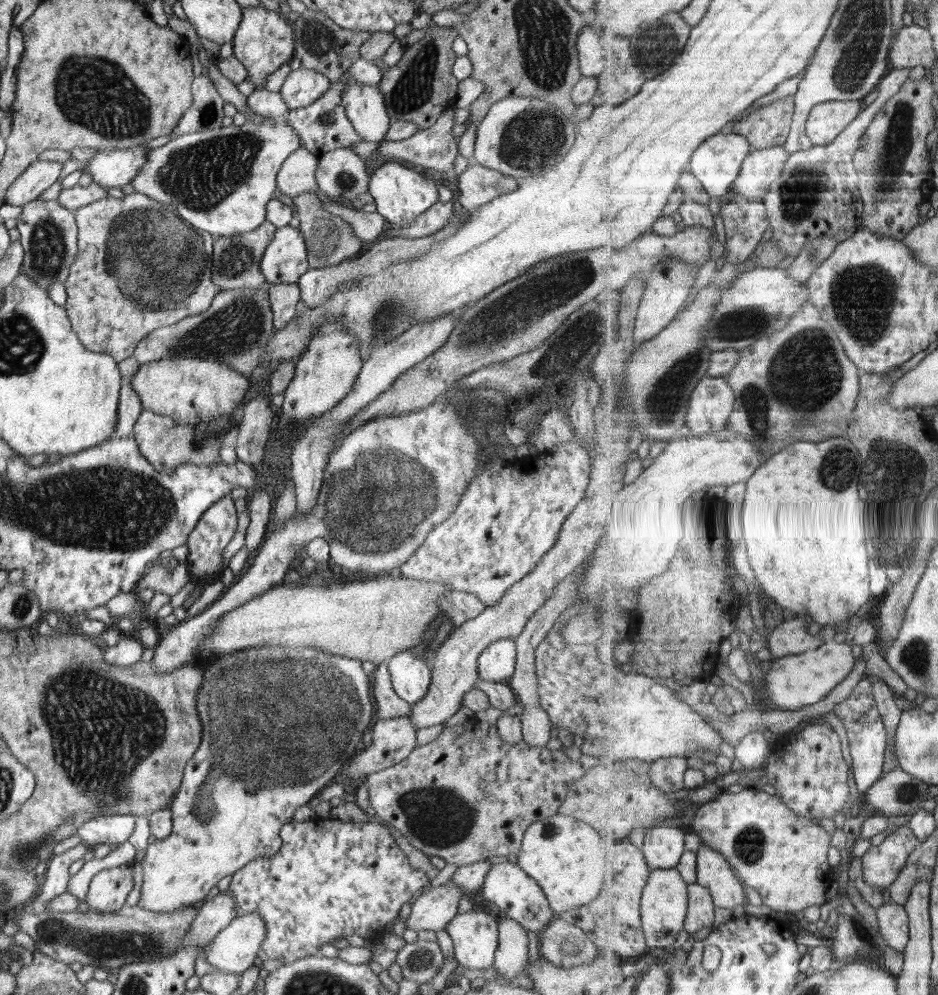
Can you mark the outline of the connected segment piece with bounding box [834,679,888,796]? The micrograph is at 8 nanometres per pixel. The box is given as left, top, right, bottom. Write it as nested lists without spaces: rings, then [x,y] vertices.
[[[864,679],[854,694],[835,707],[838,715],[846,728],[850,737],[852,756],[854,757],[854,782],[855,788],[861,796],[872,790],[886,775],[886,752],[888,752],[888,728],[884,722],[884,716],[878,708],[878,700],[874,696],[874,683]]]

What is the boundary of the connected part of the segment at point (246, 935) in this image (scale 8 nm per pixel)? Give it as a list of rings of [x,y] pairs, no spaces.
[[[246,914],[232,920],[204,949],[206,960],[221,971],[243,973],[253,968],[267,928],[258,914]]]

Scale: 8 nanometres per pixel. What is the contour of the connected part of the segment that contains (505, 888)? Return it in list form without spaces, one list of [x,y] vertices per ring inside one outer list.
[[[510,861],[490,867],[483,880],[482,896],[490,902],[499,915],[512,918],[522,928],[526,928],[538,936],[541,930],[544,930],[544,927],[557,917],[550,909],[548,899],[540,885],[517,864],[510,863]]]

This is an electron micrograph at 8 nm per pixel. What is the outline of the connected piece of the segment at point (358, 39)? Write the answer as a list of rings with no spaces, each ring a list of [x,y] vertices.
[[[307,9],[304,13],[300,14],[300,17],[296,21],[291,21],[294,29],[294,42],[295,42],[295,54],[302,62],[302,68],[309,68],[320,72],[324,76],[327,76],[330,82],[334,83],[340,78],[341,74],[345,72],[349,66],[360,59],[359,48],[370,39],[371,31],[356,31],[348,30],[348,28],[342,28],[339,24],[336,24],[331,18],[328,18],[324,13]]]

